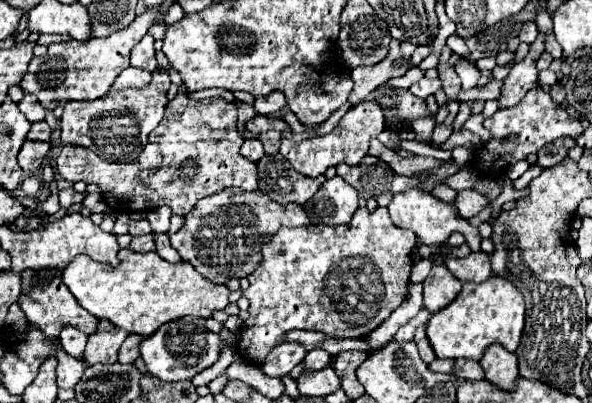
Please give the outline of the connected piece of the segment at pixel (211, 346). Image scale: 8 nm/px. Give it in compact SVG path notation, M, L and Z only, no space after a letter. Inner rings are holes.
M182 317L170 323L164 323L154 335L146 337L140 343L140 355L146 363L146 369L150 375L158 377L160 381L176 383L176 381L188 381L200 371L212 367L222 353L222 347L226 343L222 341L220 335L210 333L206 329L204 319L192 319L192 317Z

